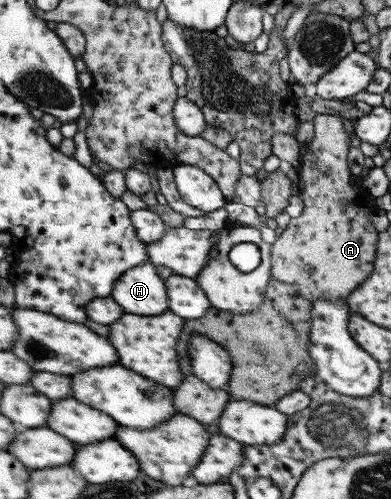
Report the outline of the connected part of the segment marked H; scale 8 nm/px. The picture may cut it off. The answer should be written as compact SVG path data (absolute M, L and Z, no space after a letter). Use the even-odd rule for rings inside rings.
M150 261L121 275L111 296L127 311L141 316L162 315L170 310L165 279Z

